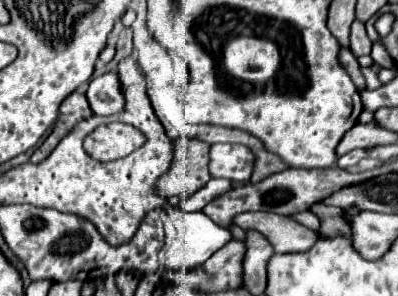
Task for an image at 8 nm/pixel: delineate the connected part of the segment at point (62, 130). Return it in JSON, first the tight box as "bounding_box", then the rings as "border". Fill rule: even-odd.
{"bounding_box":[31,90,93,164],"border":[[[79,90],[73,92],[73,94],[61,104],[61,108],[59,108],[59,118],[57,118],[57,122],[55,122],[51,134],[49,134],[49,136],[43,140],[43,144],[33,152],[31,162],[33,162],[33,164],[43,162],[43,160],[53,152],[53,148],[61,142],[61,138],[65,138],[77,122],[89,118],[91,114],[93,114],[93,110],[91,110],[91,106],[89,106],[89,102],[87,102],[87,96],[85,96],[83,92],[79,92]]]}

